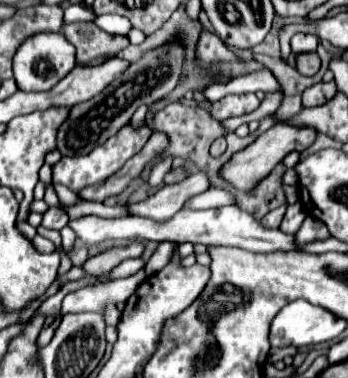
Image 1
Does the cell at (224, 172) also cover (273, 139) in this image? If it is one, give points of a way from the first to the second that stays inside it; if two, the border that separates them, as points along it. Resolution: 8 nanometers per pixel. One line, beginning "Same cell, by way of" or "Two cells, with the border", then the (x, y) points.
Same cell, by way of (252, 164)

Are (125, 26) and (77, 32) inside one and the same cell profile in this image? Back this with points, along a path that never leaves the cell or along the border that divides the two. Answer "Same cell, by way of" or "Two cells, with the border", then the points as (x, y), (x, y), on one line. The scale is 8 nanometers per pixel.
Two cells, with the border (93, 22), (96, 26), (99, 26), (99, 29), (102, 29), (107, 33), (127, 36)

